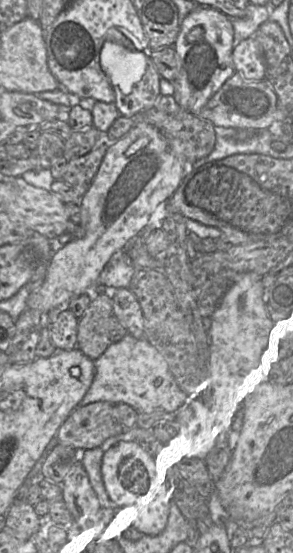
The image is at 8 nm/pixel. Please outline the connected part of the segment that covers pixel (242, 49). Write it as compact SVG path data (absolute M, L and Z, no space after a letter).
M254 37L242 40L233 48L235 71L251 81L262 81L266 78L266 67L263 52Z

